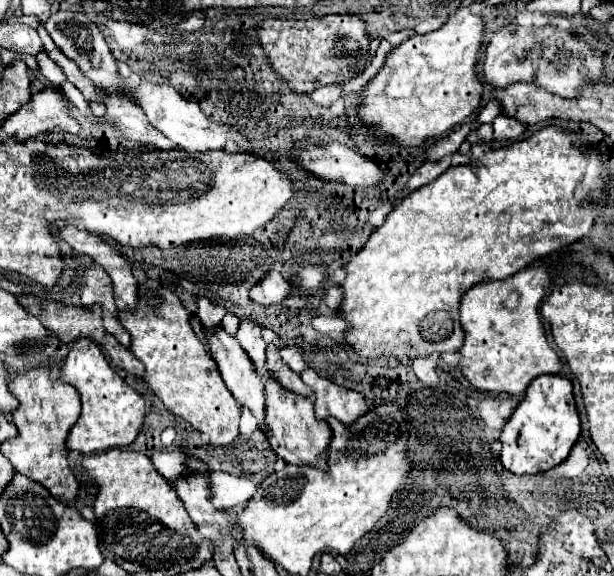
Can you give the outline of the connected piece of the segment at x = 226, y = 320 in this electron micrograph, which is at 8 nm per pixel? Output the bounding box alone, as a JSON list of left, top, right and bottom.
[221,312,239,336]

